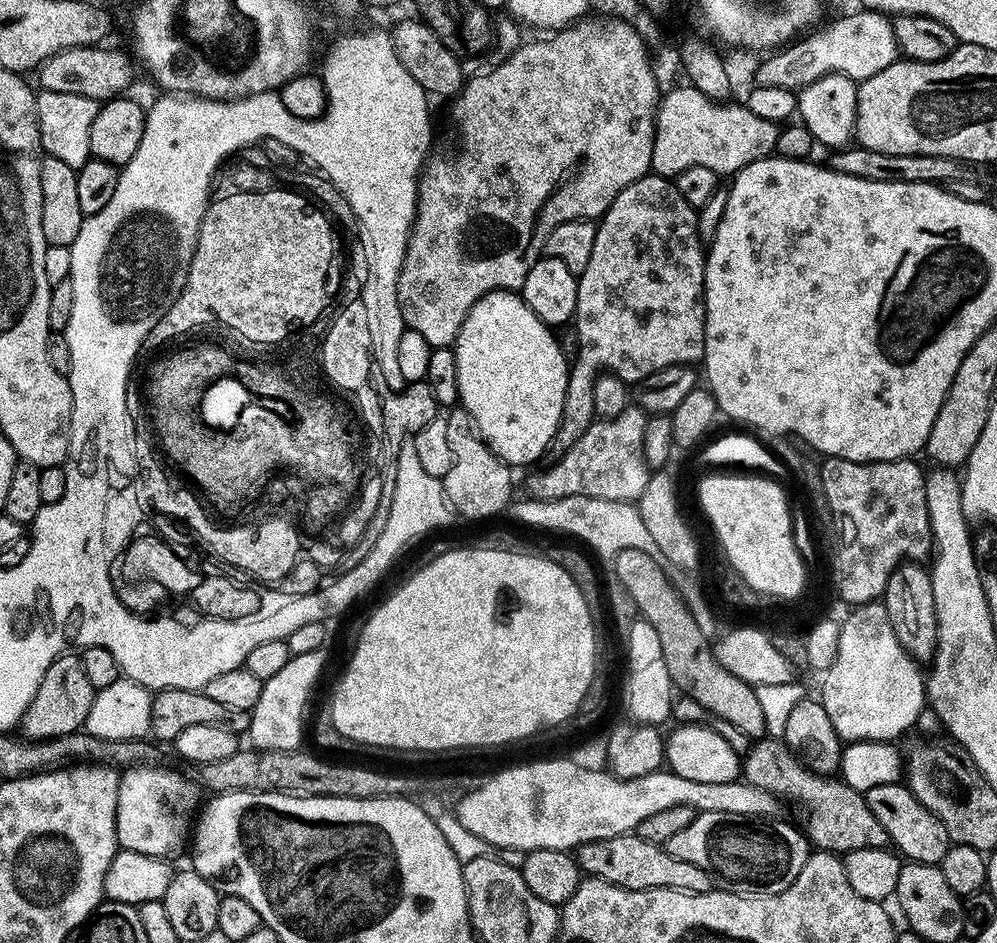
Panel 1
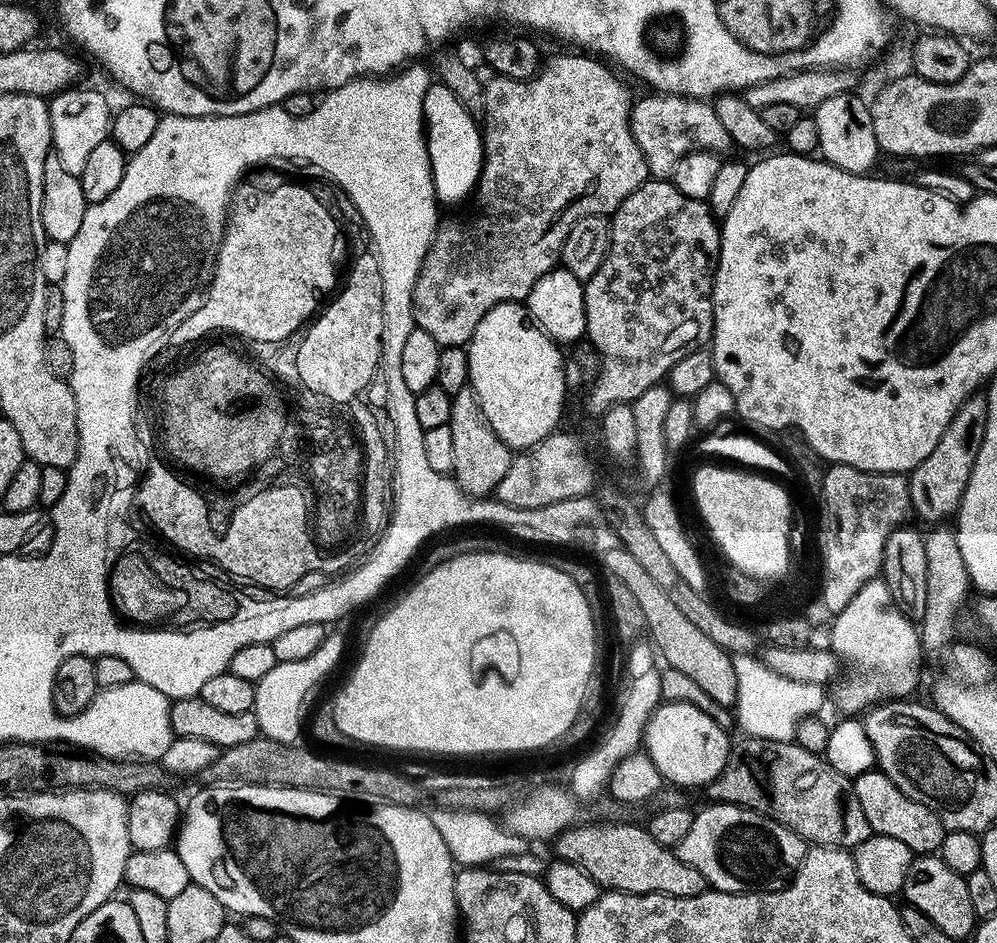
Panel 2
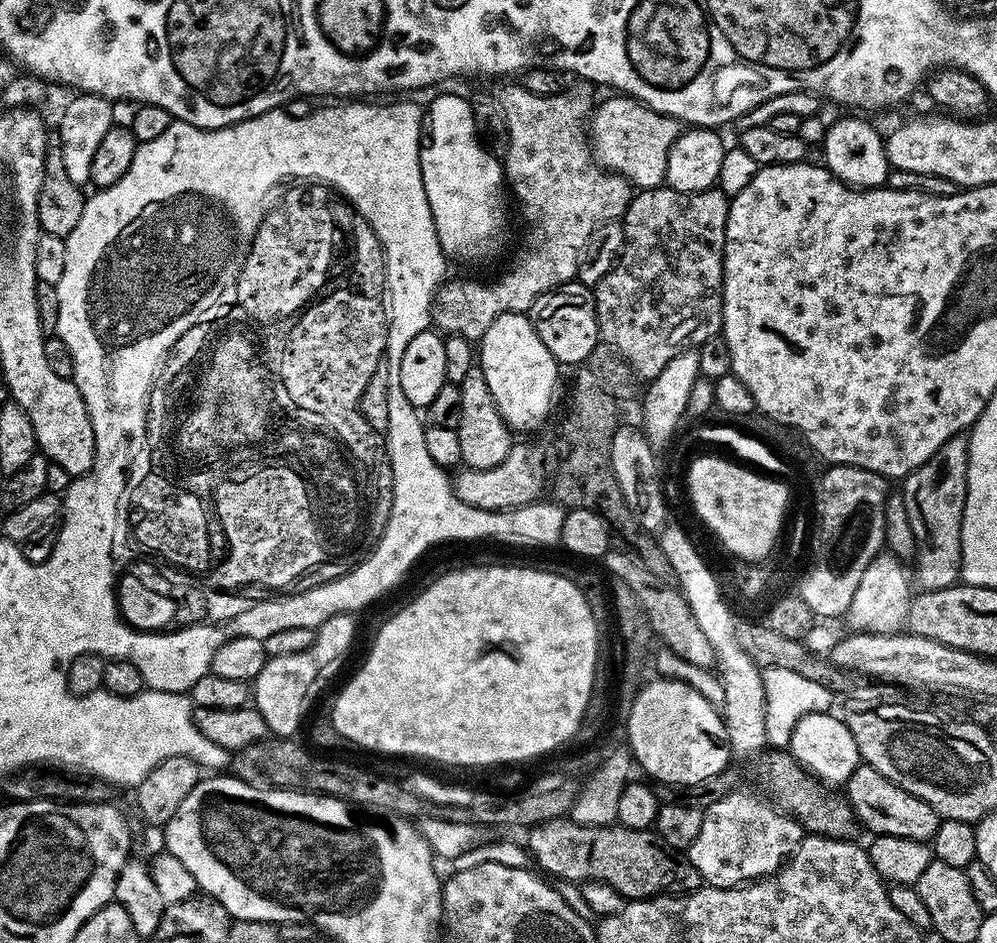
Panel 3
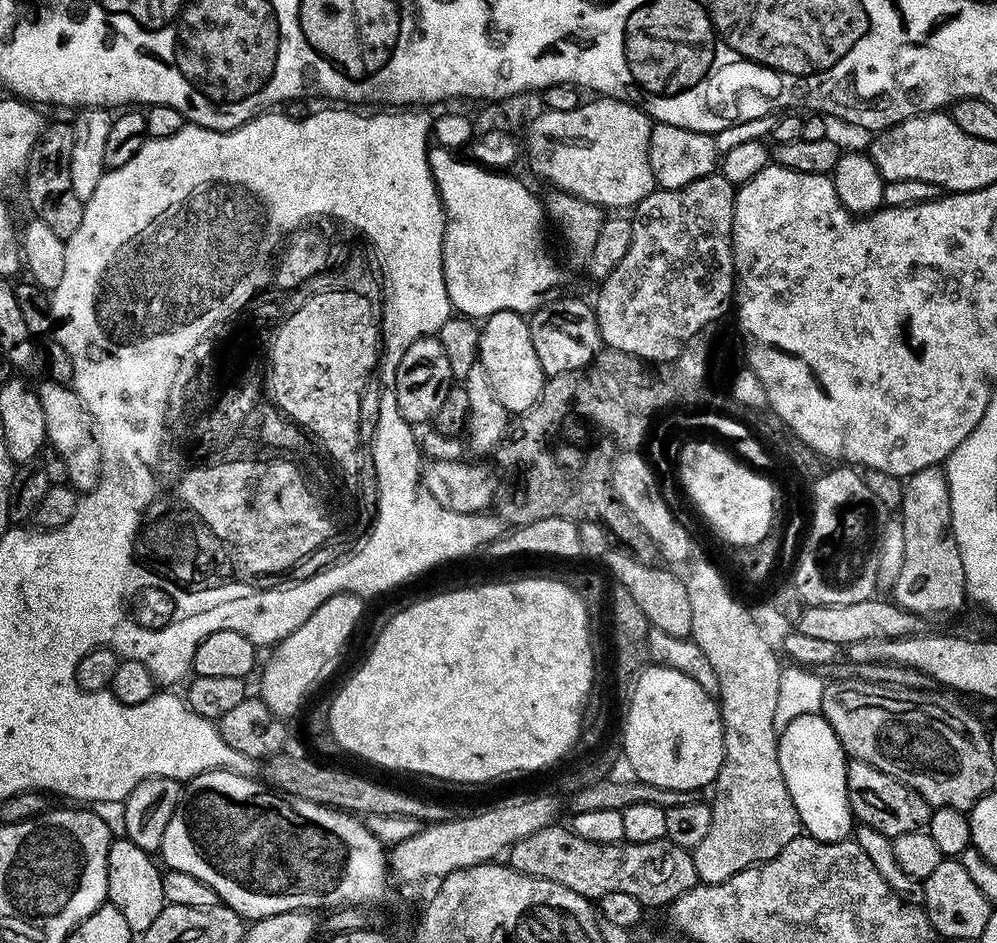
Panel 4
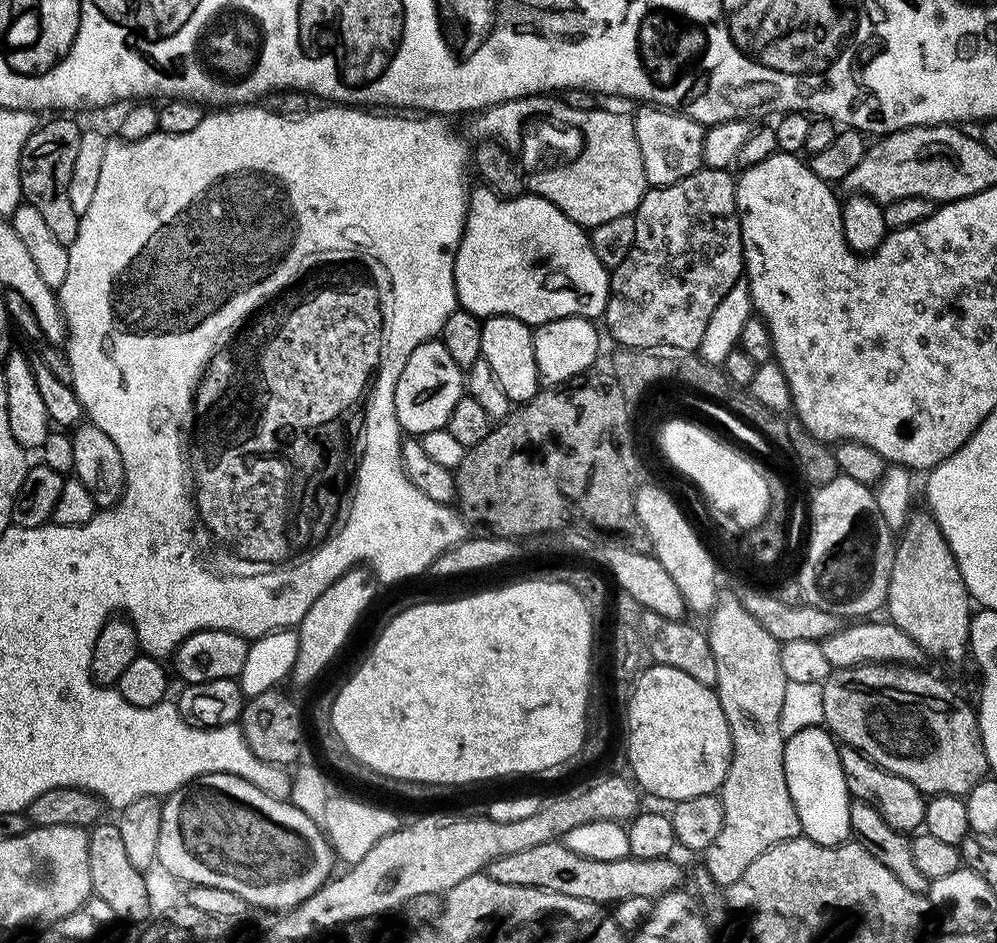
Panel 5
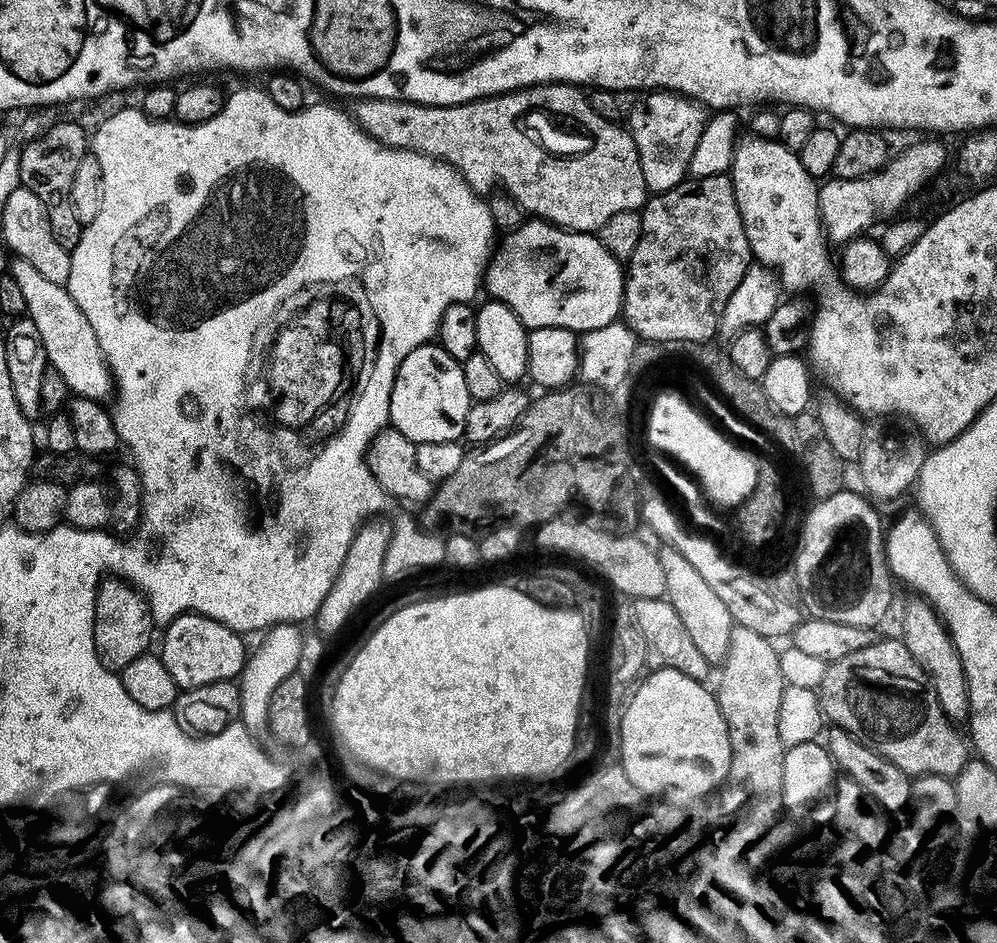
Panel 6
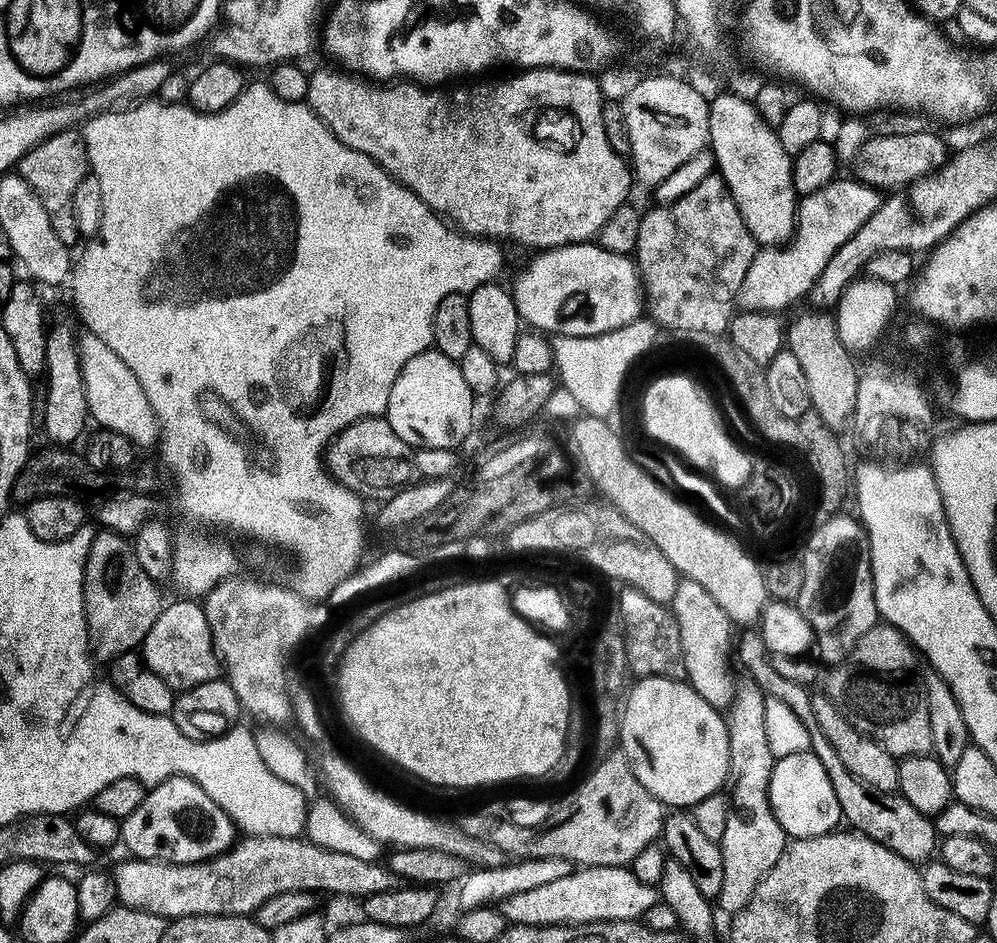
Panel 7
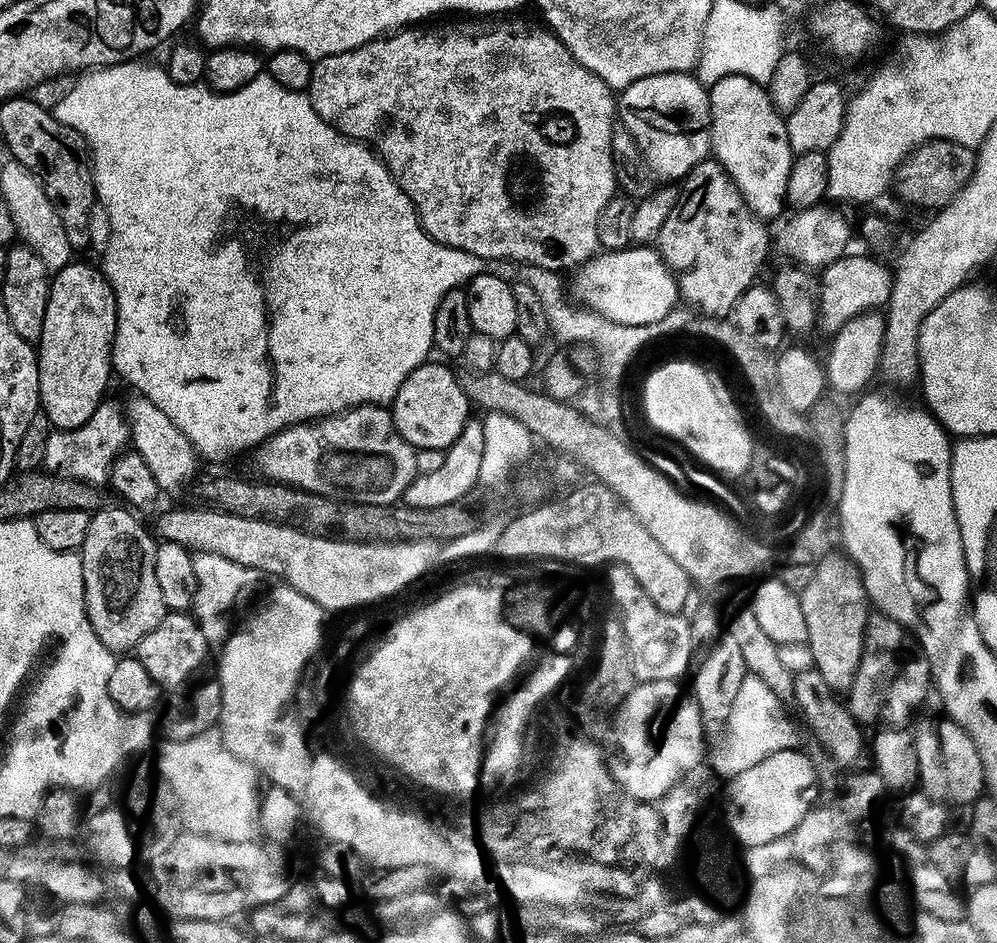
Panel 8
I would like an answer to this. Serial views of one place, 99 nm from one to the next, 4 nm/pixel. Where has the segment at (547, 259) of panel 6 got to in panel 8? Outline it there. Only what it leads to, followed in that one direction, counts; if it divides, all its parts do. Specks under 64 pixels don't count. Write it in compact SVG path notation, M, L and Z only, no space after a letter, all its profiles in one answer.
M629 246L620 252L601 251L576 268L571 276L571 299L611 323L642 326L658 322L678 304L677 277L652 246Z

